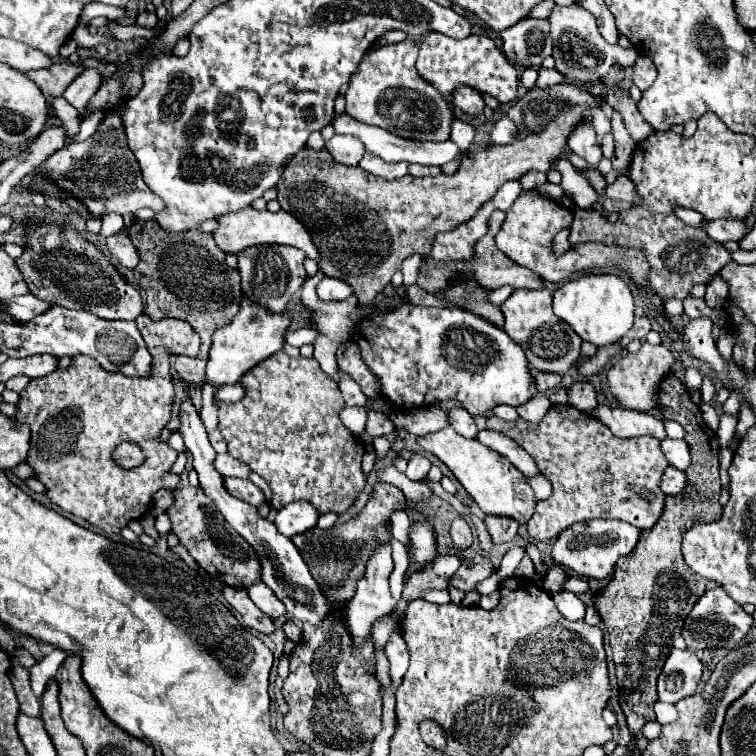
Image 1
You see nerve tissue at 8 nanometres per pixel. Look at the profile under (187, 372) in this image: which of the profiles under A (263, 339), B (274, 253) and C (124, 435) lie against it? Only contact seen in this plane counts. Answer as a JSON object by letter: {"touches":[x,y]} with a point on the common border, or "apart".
{"A":{"touches":[213,334]},"B":{"touches":[240,281]},"C":{"touches":[191,325]}}

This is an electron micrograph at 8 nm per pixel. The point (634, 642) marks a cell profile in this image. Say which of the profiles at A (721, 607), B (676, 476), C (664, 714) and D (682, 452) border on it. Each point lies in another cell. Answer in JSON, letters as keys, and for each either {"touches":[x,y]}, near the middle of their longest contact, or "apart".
{"A":{"touches":[693,606]},"B":{"touches":[684,489]},"C":{"touches":[653,709]},"D":{"touches":[689,453]}}

